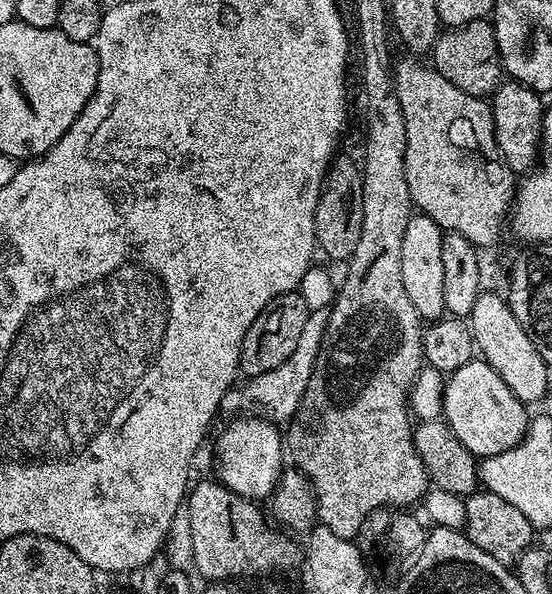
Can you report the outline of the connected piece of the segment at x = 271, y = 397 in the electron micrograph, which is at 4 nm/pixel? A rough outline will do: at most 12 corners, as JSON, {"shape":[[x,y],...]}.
{"shape":[[312,308],[279,368],[230,388],[220,410],[279,425],[298,411],[329,314]]}

